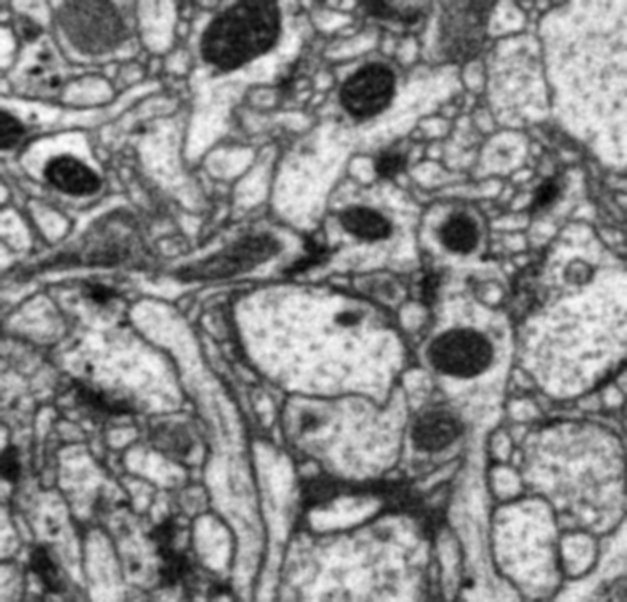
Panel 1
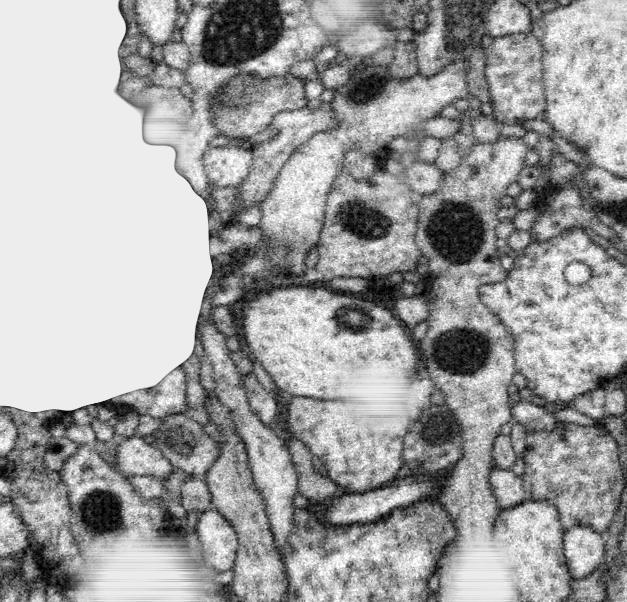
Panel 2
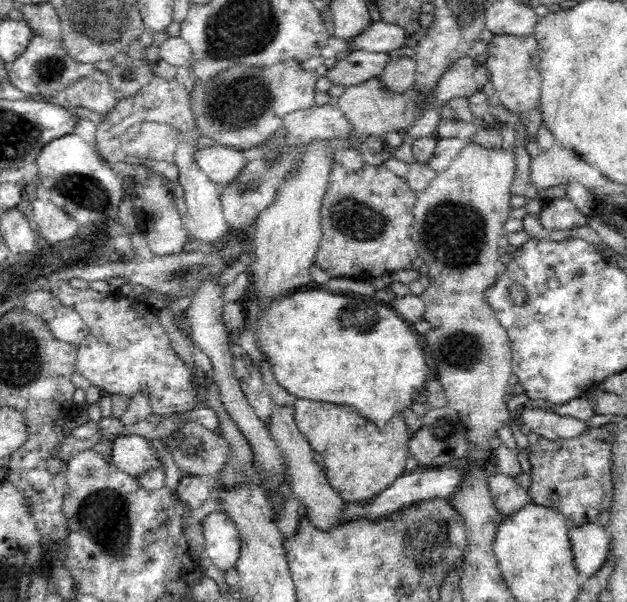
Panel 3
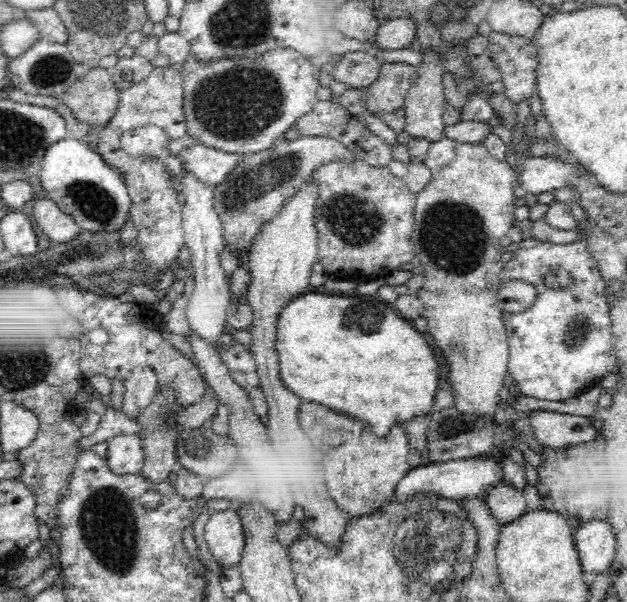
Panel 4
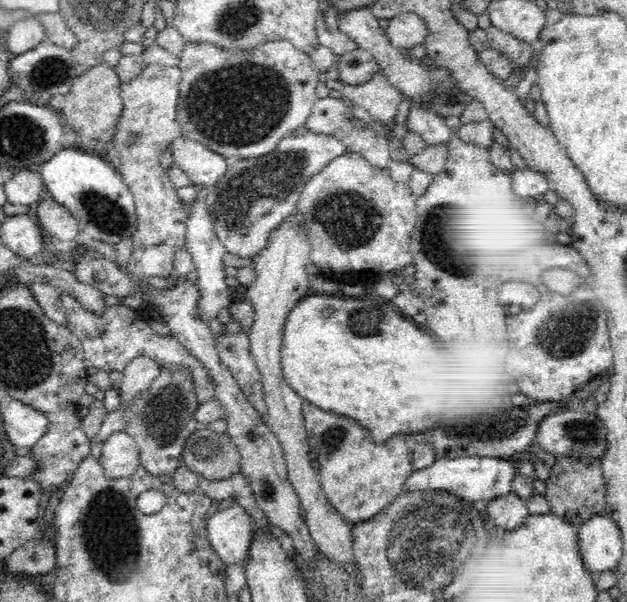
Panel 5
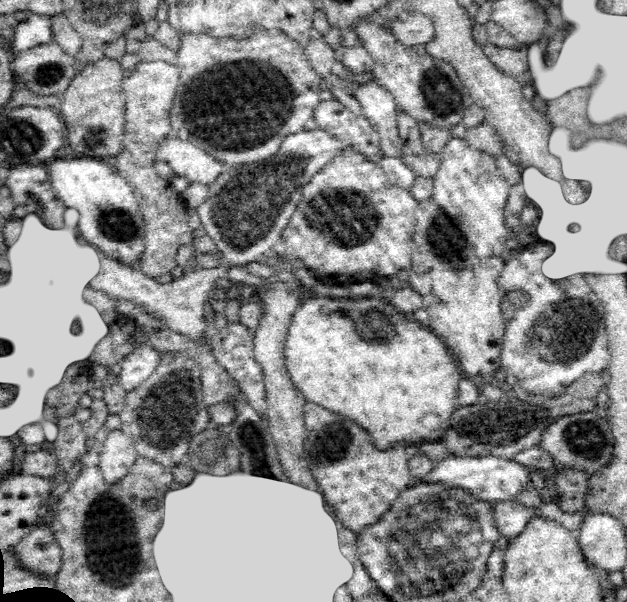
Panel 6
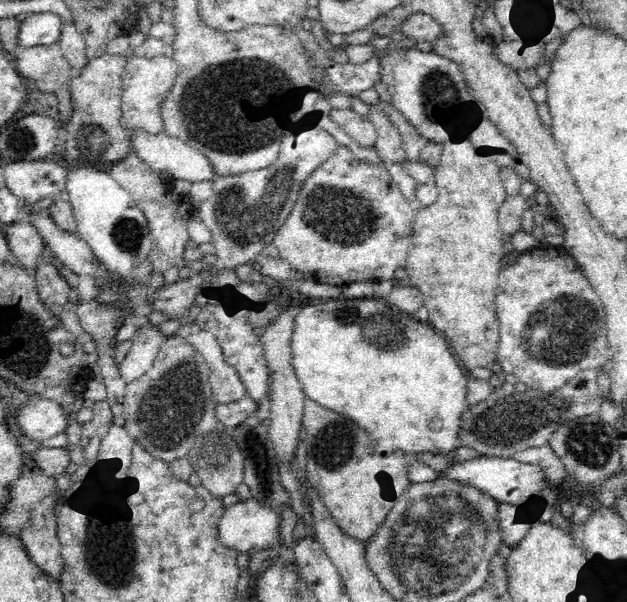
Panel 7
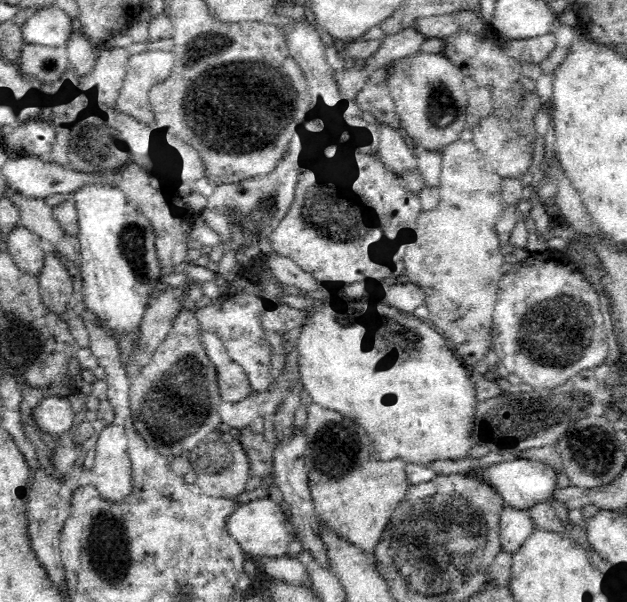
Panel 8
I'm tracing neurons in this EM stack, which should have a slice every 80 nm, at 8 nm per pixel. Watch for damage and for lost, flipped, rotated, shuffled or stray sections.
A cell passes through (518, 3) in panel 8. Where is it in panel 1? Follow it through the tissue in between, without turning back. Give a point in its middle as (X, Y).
(505, 19)

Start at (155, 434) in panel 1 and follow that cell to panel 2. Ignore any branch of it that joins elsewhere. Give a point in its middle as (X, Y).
(180, 438)

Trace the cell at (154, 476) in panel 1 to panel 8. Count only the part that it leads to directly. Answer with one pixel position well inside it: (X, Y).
(111, 470)

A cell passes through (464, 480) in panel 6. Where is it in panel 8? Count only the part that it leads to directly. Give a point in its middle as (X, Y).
(522, 484)

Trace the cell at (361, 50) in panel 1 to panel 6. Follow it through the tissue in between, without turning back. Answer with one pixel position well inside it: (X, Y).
(410, 29)

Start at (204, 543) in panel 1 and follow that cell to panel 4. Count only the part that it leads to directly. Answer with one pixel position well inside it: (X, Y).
(224, 534)

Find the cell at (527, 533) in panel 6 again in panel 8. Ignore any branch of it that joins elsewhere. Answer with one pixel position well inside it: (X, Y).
(551, 579)

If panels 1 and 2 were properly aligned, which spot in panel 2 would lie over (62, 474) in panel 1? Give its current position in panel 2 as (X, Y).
(62, 474)

